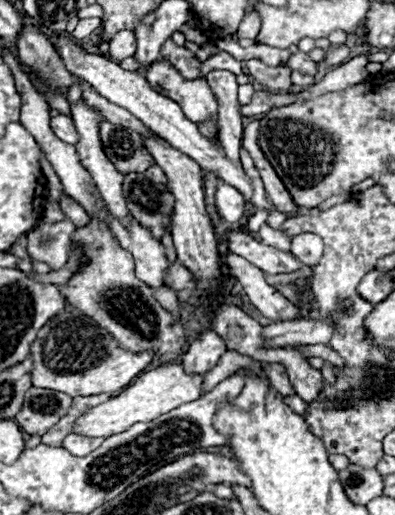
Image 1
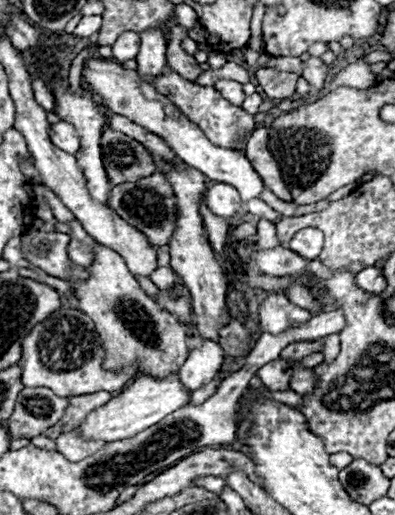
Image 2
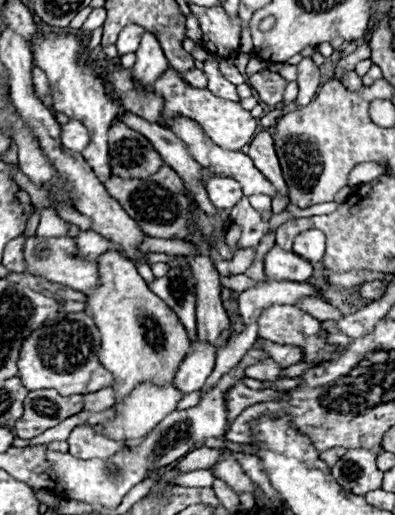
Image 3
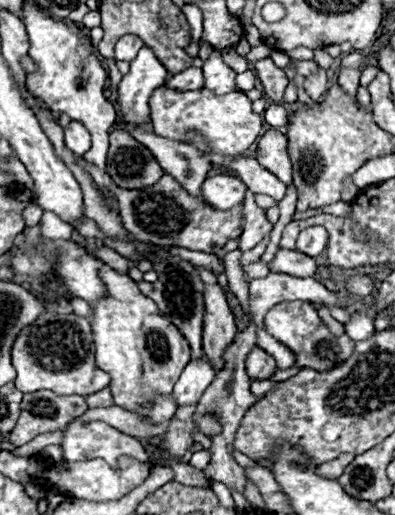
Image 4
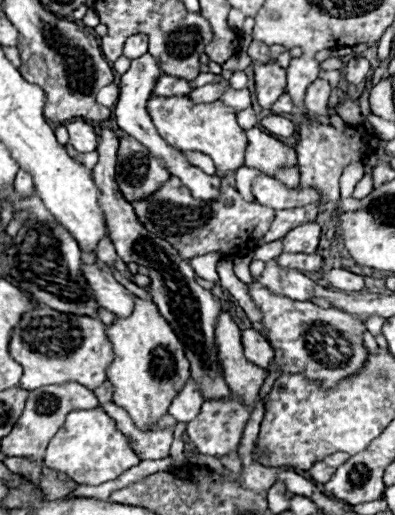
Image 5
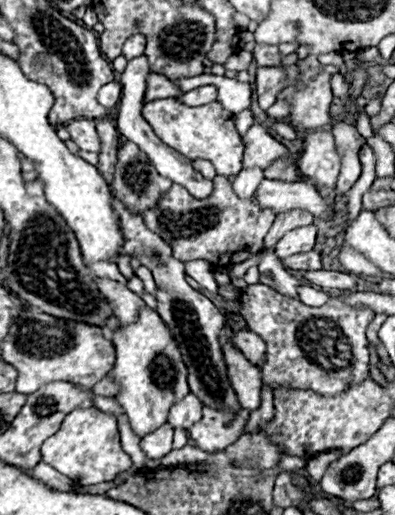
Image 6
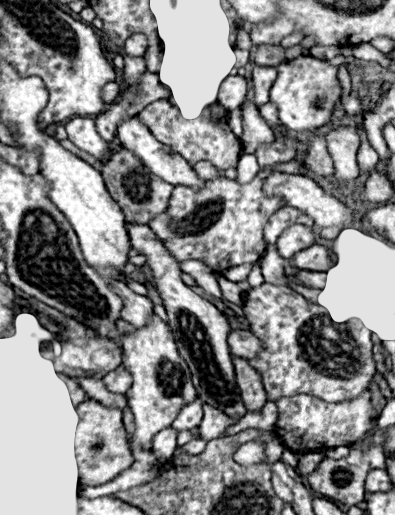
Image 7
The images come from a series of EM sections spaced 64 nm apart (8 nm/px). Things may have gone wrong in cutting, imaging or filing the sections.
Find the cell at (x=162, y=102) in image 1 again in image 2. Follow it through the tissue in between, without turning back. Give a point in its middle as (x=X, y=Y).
(x=125, y=93)

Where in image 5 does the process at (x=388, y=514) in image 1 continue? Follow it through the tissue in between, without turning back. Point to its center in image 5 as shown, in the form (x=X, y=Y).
(x=372, y=508)

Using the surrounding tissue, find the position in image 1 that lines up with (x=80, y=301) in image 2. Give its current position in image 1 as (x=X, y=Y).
(x=83, y=302)

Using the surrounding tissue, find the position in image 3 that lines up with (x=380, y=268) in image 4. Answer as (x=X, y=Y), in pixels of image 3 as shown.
(x=384, y=270)

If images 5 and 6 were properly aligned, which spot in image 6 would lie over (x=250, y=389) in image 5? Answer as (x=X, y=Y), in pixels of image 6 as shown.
(x=250, y=390)

